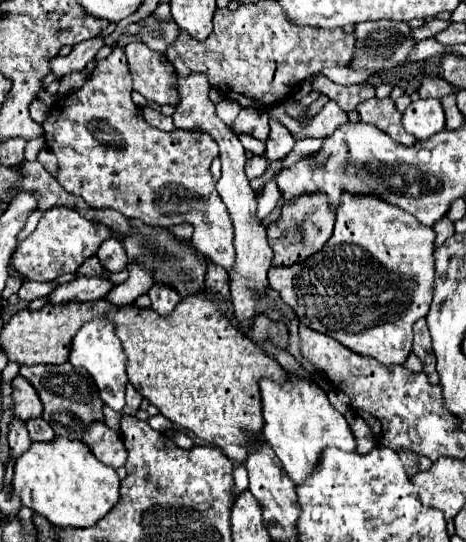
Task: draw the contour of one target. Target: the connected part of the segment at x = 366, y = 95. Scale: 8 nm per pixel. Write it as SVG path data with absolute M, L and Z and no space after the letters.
M317 76L313 82L313 90L319 90L321 94L327 94L331 100L335 100L345 112L351 112L357 108L359 102L369 100L375 96L375 88L369 84L357 84L357 86L339 86L333 80L325 76Z

